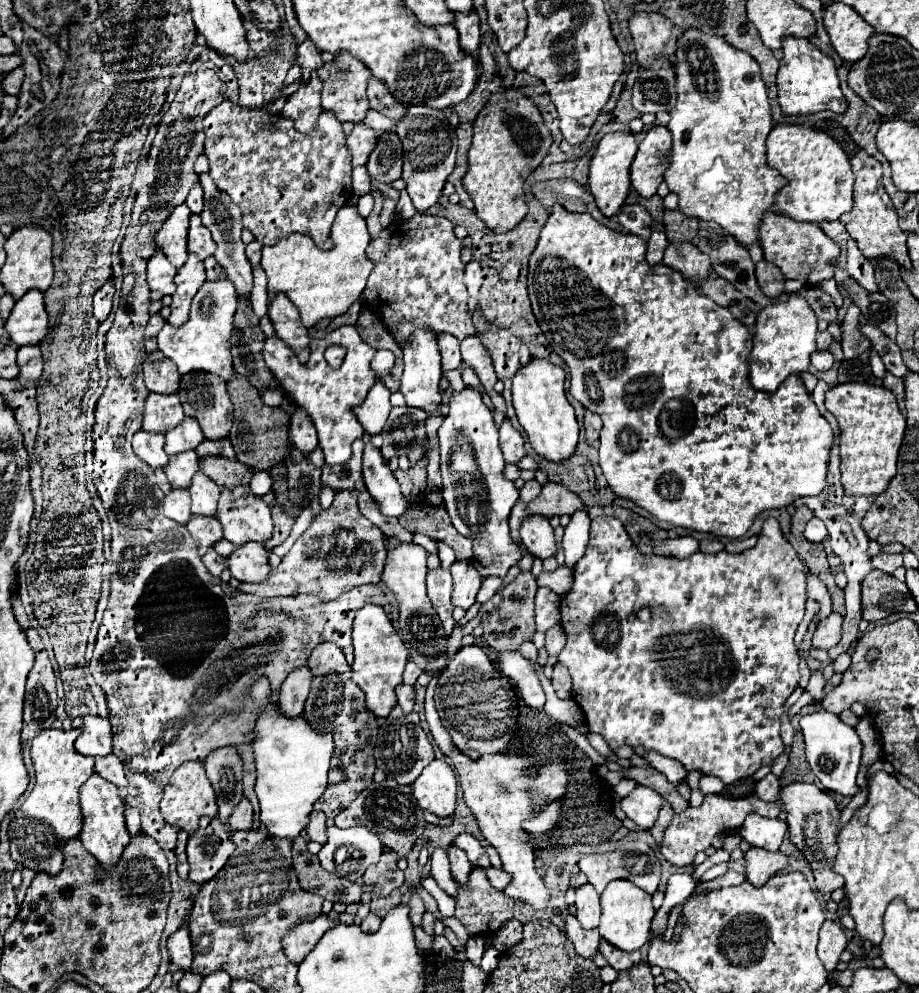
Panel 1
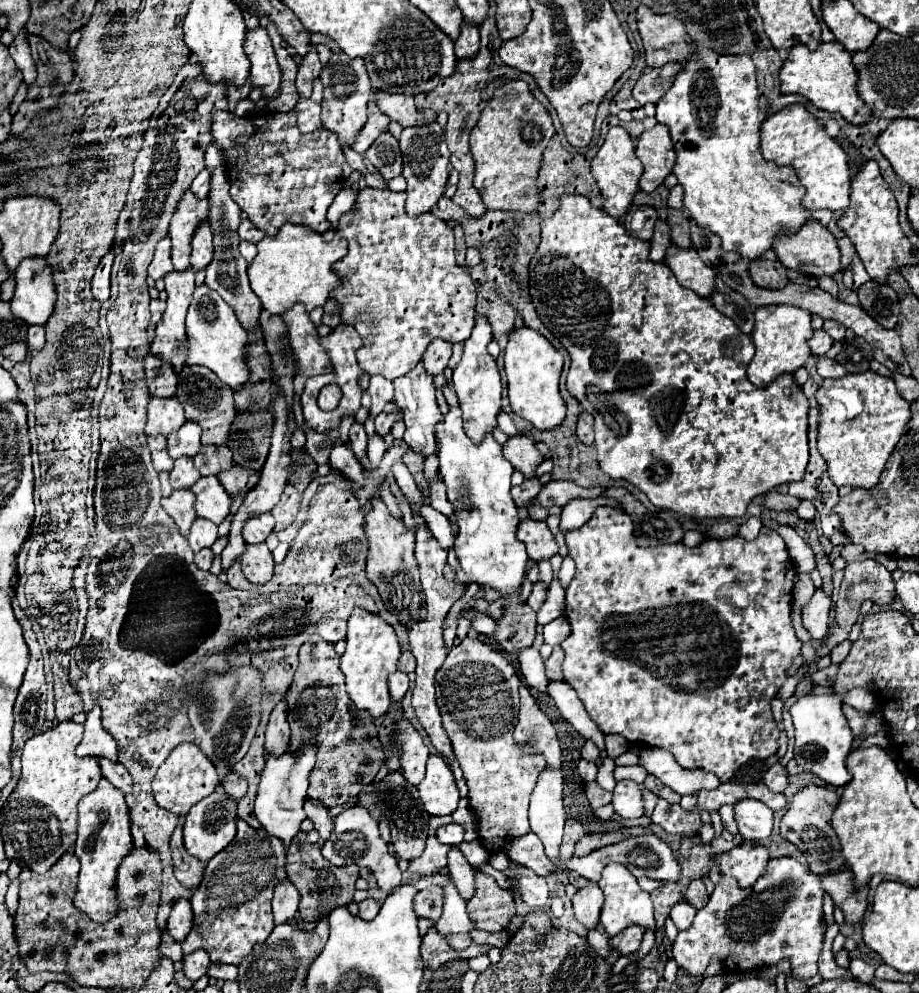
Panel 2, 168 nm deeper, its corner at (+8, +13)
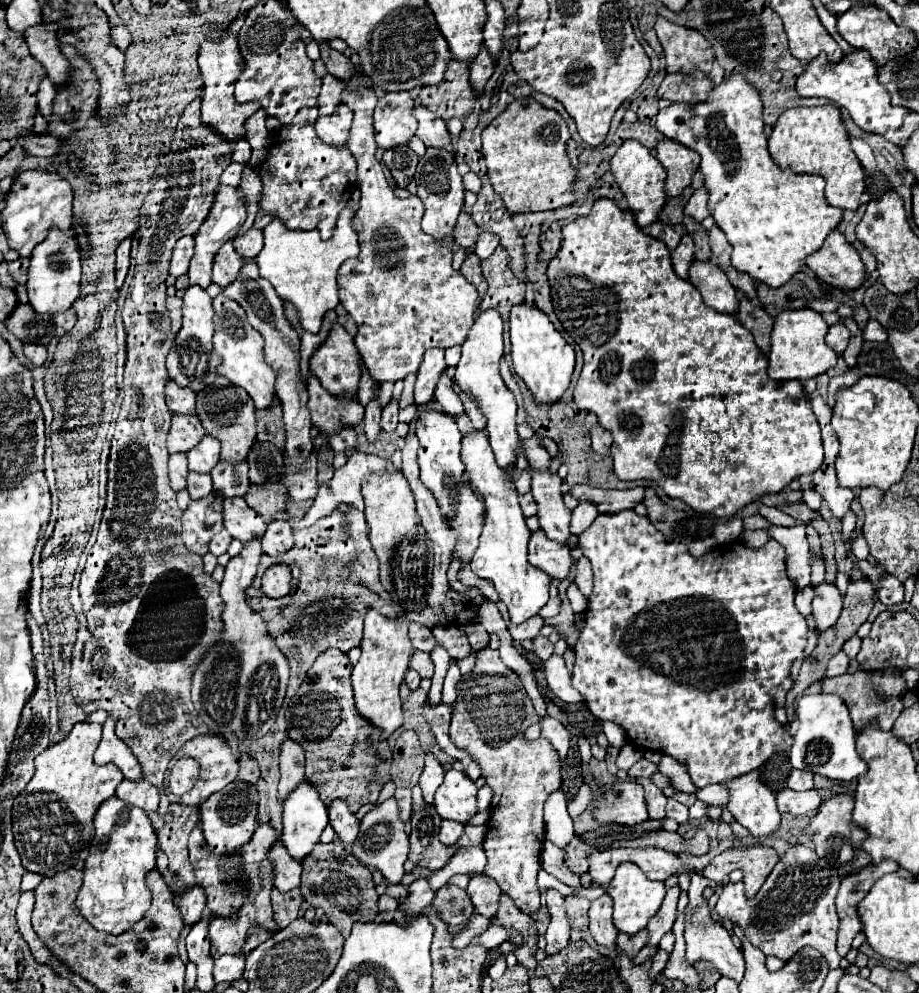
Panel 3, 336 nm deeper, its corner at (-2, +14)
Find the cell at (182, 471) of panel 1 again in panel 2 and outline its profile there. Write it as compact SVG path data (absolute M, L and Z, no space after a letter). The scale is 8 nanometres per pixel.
M181 457L175 461L175 467L171 471L171 487L173 489L191 489L193 483L197 483L197 477L201 477L201 473L195 469L193 459Z

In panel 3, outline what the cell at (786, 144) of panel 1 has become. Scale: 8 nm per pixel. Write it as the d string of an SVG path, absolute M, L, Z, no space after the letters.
M815 106L785 110L775 122L769 136L769 152L781 168L791 168L793 172L821 174L827 182L825 198L831 206L843 210L859 208L861 196L865 192L865 172L849 146L849 136L841 122L839 108Z

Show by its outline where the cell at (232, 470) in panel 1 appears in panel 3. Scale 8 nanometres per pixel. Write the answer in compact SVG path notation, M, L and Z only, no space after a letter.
M267 482L267 484L249 484L247 494L243 496L247 504L265 516L265 520L273 520L277 512L287 510L289 492L281 482Z

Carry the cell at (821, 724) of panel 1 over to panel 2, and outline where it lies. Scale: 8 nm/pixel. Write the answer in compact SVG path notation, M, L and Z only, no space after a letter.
M855 688L844 695L805 695L789 709L795 729L795 761L831 785L847 785L851 775L845 767L845 757L853 749L853 735L841 705L850 704L857 710L871 712L876 708L875 694L868 689Z

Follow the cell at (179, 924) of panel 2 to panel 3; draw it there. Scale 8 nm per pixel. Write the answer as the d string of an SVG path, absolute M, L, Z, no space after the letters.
M191 886L179 900L179 910L183 916L183 922L187 926L197 924L203 918L203 910L205 910L205 894L203 890L199 890L199 886Z

